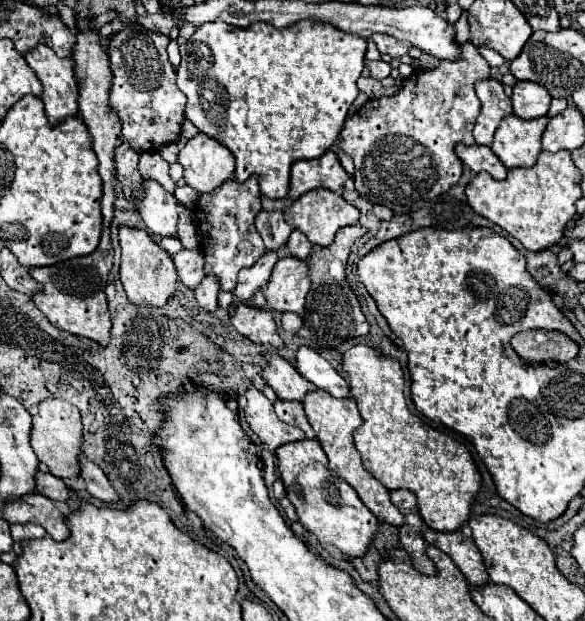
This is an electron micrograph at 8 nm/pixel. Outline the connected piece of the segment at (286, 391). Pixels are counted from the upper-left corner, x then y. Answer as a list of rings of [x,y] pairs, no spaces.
[[[265,352],[265,358],[269,366],[263,370],[263,378],[275,390],[279,400],[303,402],[309,392],[317,390],[315,384],[303,380],[303,376],[277,352]]]

